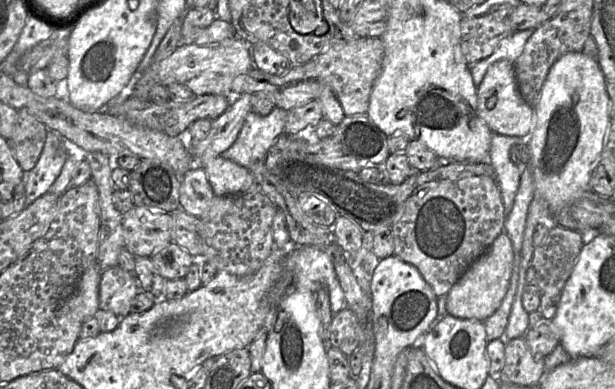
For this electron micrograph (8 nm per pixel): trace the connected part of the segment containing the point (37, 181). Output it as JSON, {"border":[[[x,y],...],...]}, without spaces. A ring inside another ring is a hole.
{"border":[[[48,129],[45,144],[35,167],[24,171],[25,205],[49,192],[67,159],[66,141],[57,132]]]}

